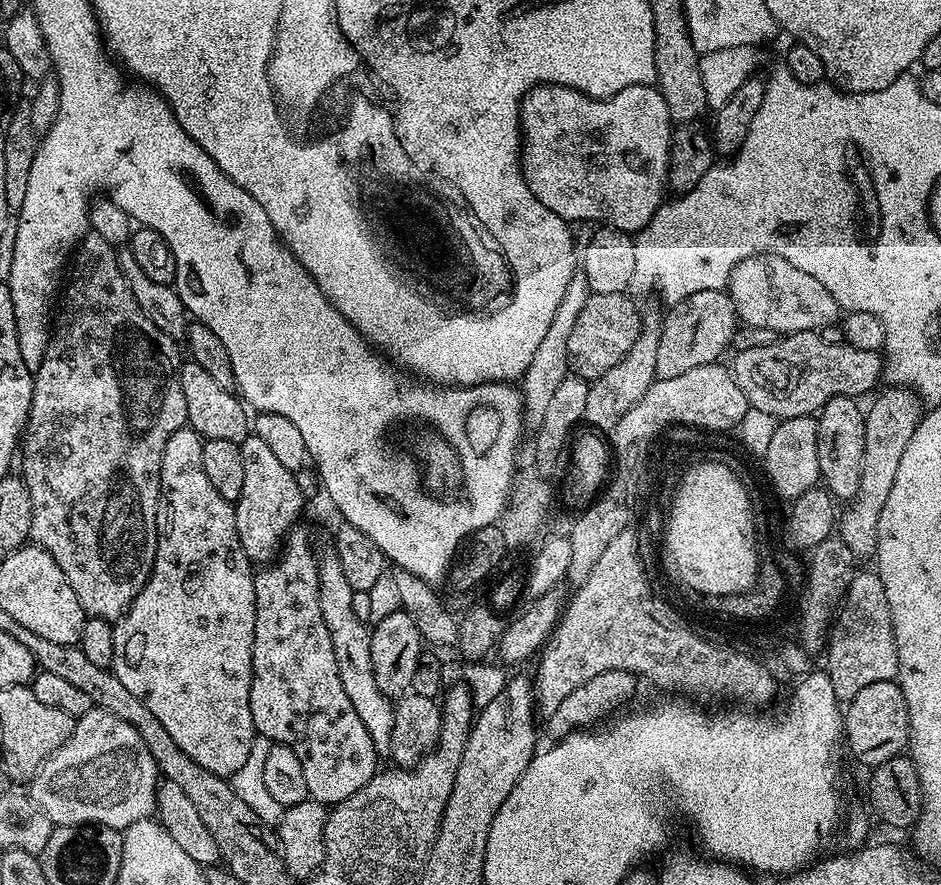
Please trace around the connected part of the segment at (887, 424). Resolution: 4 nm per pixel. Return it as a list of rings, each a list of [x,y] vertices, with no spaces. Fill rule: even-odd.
[[[892,386],[887,389],[867,409],[864,417],[866,426],[866,450],[862,458],[862,482],[858,494],[847,503],[848,510],[839,517],[838,536],[850,546],[858,558],[875,557],[878,542],[878,518],[882,516],[882,506],[890,498],[890,489],[894,487],[894,478],[898,475],[898,466],[902,463],[902,454],[914,438],[914,430],[922,419],[922,401],[915,391],[908,386]]]

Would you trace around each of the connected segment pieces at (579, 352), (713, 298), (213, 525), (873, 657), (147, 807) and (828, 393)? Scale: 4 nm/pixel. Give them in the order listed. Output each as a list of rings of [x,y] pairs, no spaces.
[[[593,292],[588,297],[578,322],[570,334],[568,347],[568,362],[571,371],[582,379],[593,382],[602,379],[608,370],[617,366],[627,356],[642,331],[642,313],[636,309],[631,295],[619,292],[618,294],[598,294]]]
[[[723,289],[698,291],[667,311],[658,342],[656,375],[661,380],[678,378],[678,374],[686,374],[687,370],[719,361],[722,352],[729,349],[740,322],[731,296]]]
[[[182,427],[170,434],[170,442],[166,442],[166,450],[162,450],[162,470],[160,471],[160,505],[156,511],[156,557],[150,578],[146,586],[134,598],[127,612],[120,617],[113,627],[114,658],[110,671],[134,694],[134,698],[142,698],[146,710],[166,726],[166,734],[178,742],[178,746],[191,760],[198,762],[206,770],[218,776],[231,778],[246,762],[246,754],[250,754],[252,739],[258,734],[254,726],[254,718],[250,714],[250,686],[252,685],[252,643],[254,642],[254,618],[256,603],[254,602],[254,564],[244,553],[242,542],[238,538],[236,525],[236,509],[233,501],[222,498],[210,478],[206,478],[206,470],[202,466],[202,446],[204,440],[190,427]]]
[[[875,570],[857,571],[856,576],[850,582],[848,591],[844,593],[844,599],[839,605],[834,616],[834,623],[831,625],[826,641],[826,657],[828,665],[826,671],[830,683],[834,685],[834,694],[841,702],[847,702],[858,694],[870,682],[886,682],[896,680],[898,676],[898,650],[894,638],[894,626],[890,618],[890,606],[886,602],[886,586],[882,586],[882,578]]]
[[[93,707],[86,714],[78,717],[74,730],[70,734],[70,738],[66,738],[66,742],[58,750],[54,750],[54,754],[50,758],[46,758],[46,762],[42,762],[39,770],[32,775],[30,781],[30,795],[32,800],[46,814],[46,818],[52,820],[53,825],[61,824],[105,824],[108,828],[123,830],[130,827],[134,822],[151,817],[156,806],[156,785],[158,783],[158,769],[150,750],[146,748],[146,742],[142,742],[142,734],[138,734],[138,730],[134,730],[134,726],[130,726],[130,722],[126,722],[122,718],[110,714],[106,710]]]
[[[812,331],[791,332],[779,337],[770,346],[755,347],[735,353],[734,366],[731,365],[733,380],[742,390],[751,408],[770,414],[777,420],[790,417],[809,416],[817,413],[833,396],[860,397],[881,380],[884,372],[884,358],[880,352],[858,350],[846,342],[832,344],[824,340],[821,333]]]

